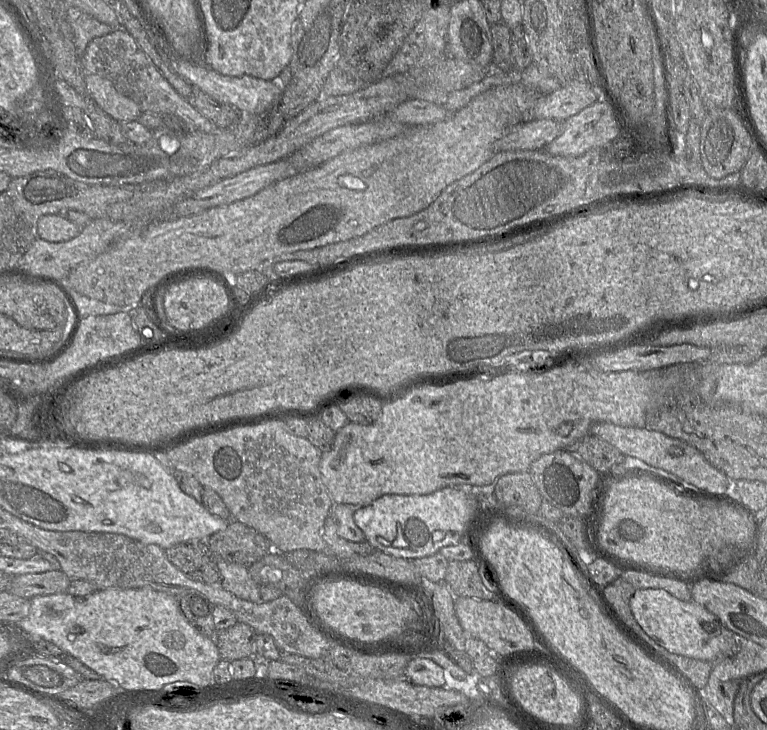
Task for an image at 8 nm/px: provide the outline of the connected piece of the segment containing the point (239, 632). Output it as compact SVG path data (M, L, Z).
M237 622L215 635L220 658L229 662L253 657L253 643L257 633L248 624Z

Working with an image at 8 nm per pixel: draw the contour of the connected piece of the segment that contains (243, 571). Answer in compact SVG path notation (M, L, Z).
M216 558L216 564L224 589L237 597L255 603L263 602L260 596L260 585L252 579L248 567Z

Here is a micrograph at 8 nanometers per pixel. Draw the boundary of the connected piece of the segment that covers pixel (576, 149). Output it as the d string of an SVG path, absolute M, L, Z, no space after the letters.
M603 99L596 101L562 122L560 134L543 149L555 156L580 156L591 149L607 146L619 135L620 130L612 107Z

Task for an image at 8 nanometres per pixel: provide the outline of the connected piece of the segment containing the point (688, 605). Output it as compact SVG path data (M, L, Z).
M637 589L630 599L630 609L644 633L673 654L715 662L738 650L739 636L693 600L681 601L662 589Z

